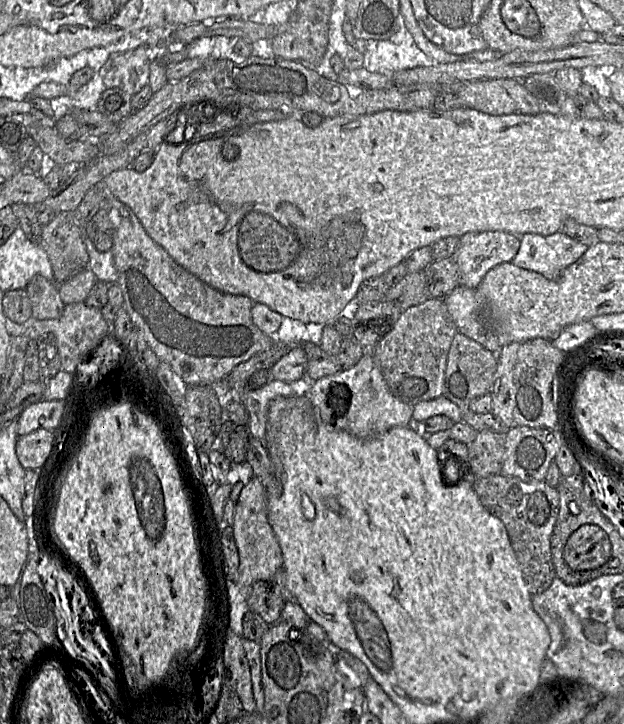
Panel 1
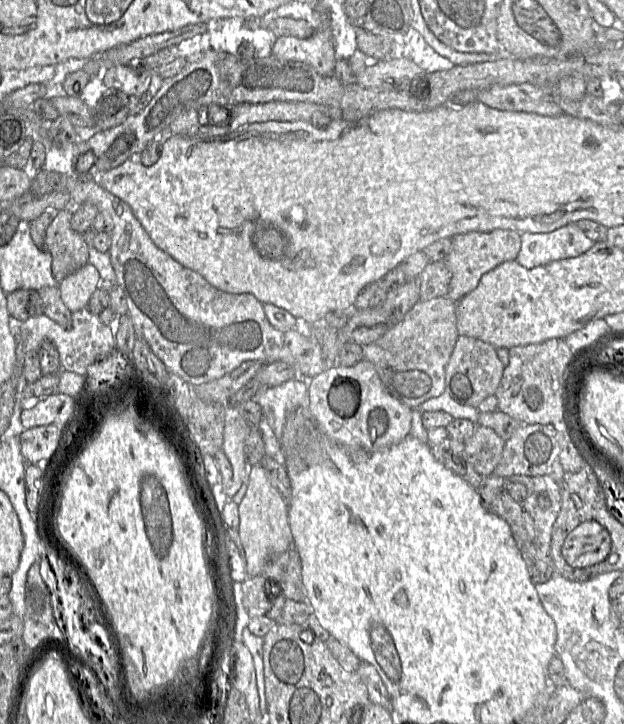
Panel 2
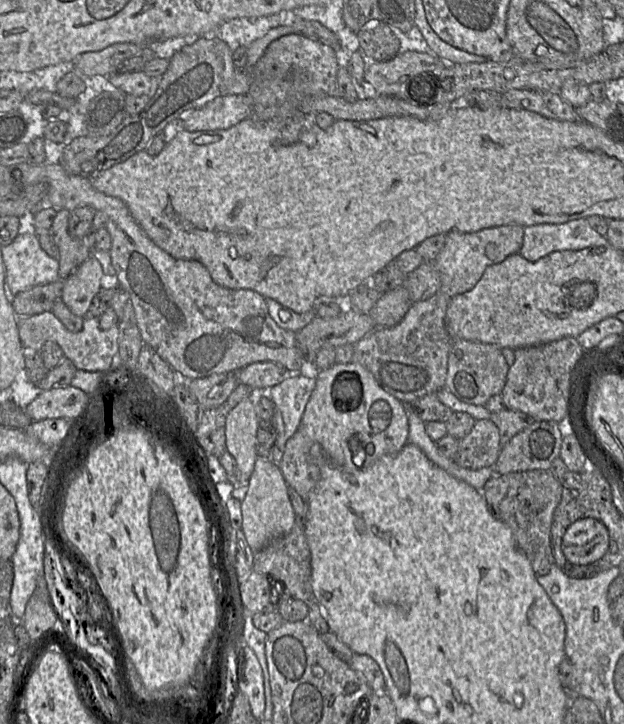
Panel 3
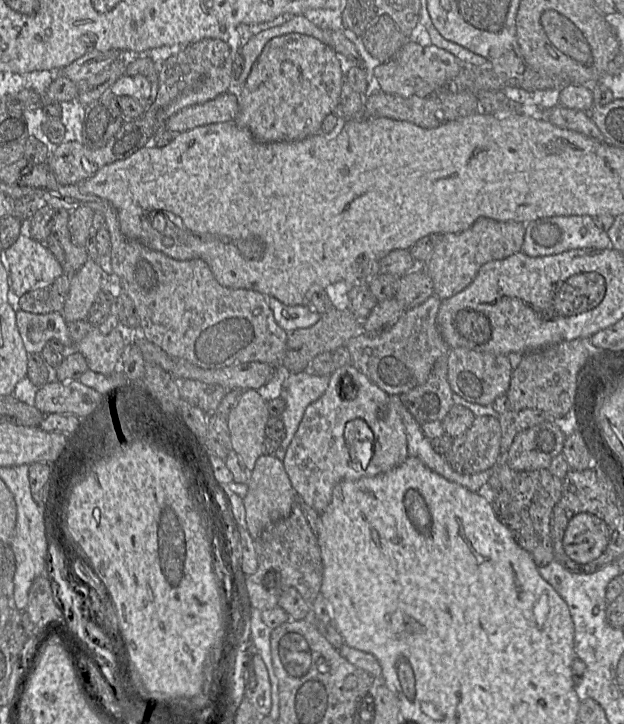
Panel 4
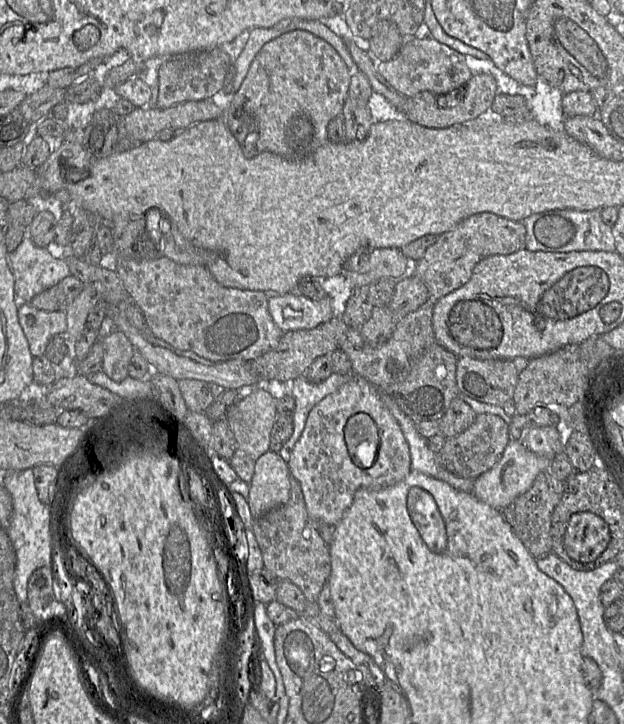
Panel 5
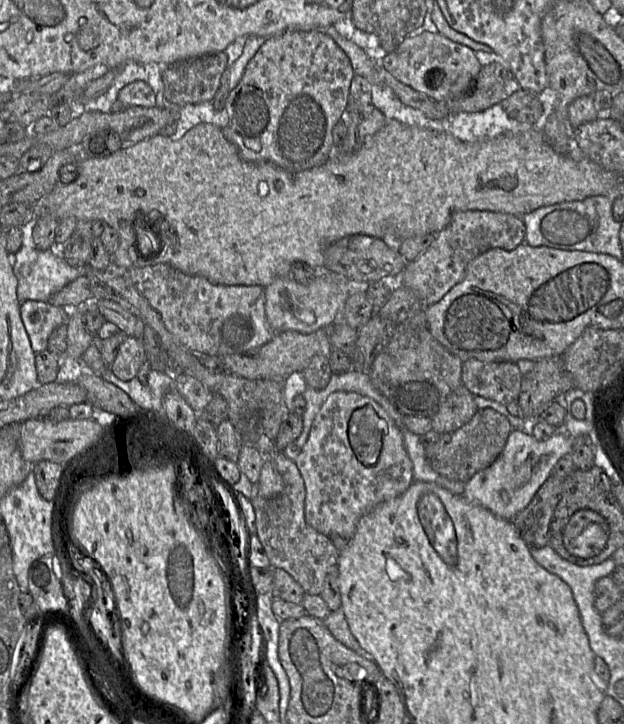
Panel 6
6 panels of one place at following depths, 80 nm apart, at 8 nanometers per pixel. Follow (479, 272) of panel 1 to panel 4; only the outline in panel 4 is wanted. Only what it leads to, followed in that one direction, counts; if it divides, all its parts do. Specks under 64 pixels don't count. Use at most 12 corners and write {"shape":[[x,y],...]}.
{"shape":[[481,217],[423,267],[443,301],[521,252],[525,224]]}

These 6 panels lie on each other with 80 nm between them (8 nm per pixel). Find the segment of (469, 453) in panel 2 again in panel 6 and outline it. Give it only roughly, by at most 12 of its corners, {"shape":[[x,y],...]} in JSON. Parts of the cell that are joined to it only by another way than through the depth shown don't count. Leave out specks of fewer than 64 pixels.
{"shape":[[491,408],[426,447],[438,474],[466,483],[512,430]]}

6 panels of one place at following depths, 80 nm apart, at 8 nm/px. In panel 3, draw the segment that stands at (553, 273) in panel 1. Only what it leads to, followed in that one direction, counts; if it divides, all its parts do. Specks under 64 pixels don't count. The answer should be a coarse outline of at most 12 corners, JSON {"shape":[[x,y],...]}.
{"shape":[[586,218],[525,227],[519,254],[536,262],[553,252],[608,244]]}

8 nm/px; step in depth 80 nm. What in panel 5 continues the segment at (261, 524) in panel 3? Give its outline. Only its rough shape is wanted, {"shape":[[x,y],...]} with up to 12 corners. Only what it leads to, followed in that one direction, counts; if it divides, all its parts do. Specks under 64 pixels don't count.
{"shape":[[279,452],[255,461],[247,501],[253,518],[288,502]]}

